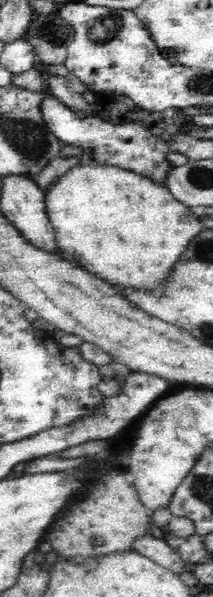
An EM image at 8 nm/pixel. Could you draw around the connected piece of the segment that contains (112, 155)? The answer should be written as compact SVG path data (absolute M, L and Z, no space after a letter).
M48 91L42 92L39 105L43 120L47 128L61 141L62 145L76 145L82 149L89 150L95 162L101 164L114 164L126 170L134 170L139 175L149 176L156 183L166 185L166 172L172 168L166 161L169 151L166 142L157 135L146 131L140 123L116 124L105 121L92 114L80 118L76 116L75 110L71 110L56 96Z

